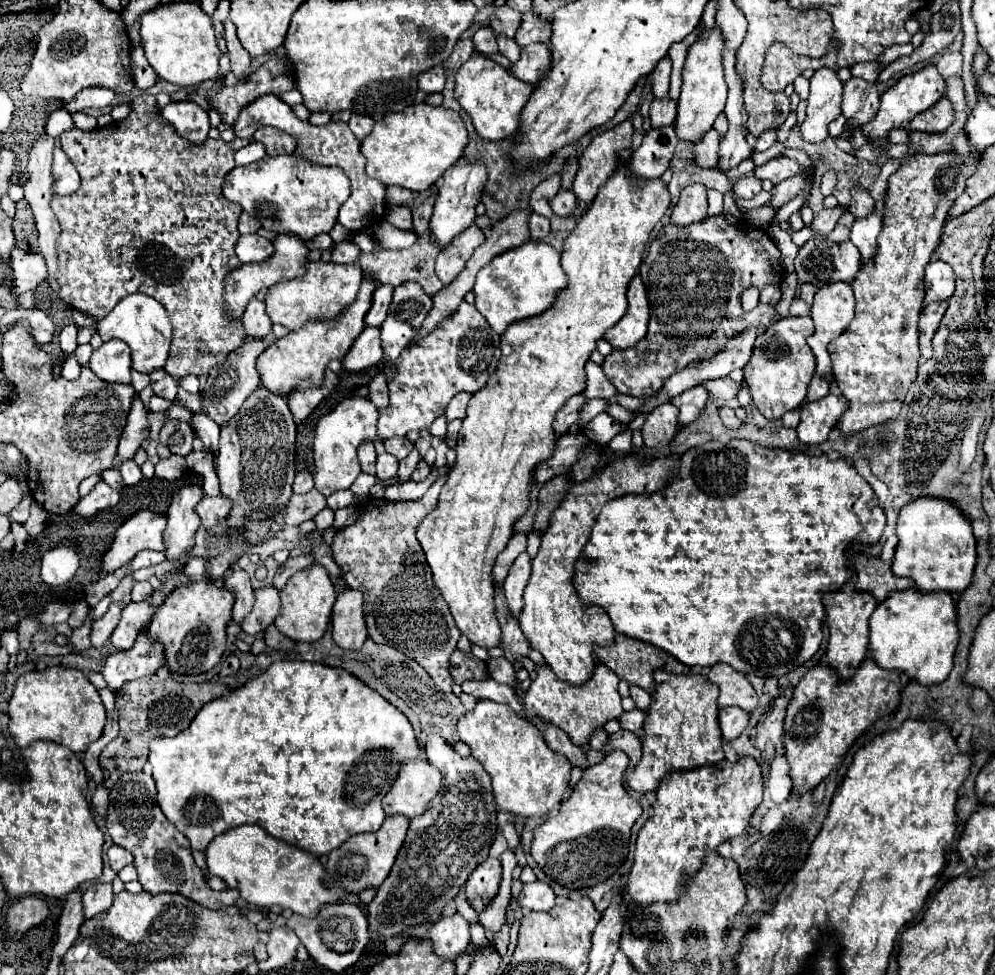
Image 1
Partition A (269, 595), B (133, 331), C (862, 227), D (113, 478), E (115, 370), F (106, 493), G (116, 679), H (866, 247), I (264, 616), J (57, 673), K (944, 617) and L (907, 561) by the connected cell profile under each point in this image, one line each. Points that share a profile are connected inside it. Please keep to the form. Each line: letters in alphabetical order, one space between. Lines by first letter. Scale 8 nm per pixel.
A I
B
C H
D
E
F
G
J
K
L

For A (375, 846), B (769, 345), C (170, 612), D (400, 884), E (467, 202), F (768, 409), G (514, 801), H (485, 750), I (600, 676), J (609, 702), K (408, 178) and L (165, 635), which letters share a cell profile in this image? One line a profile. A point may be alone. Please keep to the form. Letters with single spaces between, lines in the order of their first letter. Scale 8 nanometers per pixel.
A
B F
C L
D
E
G H
I J
K

